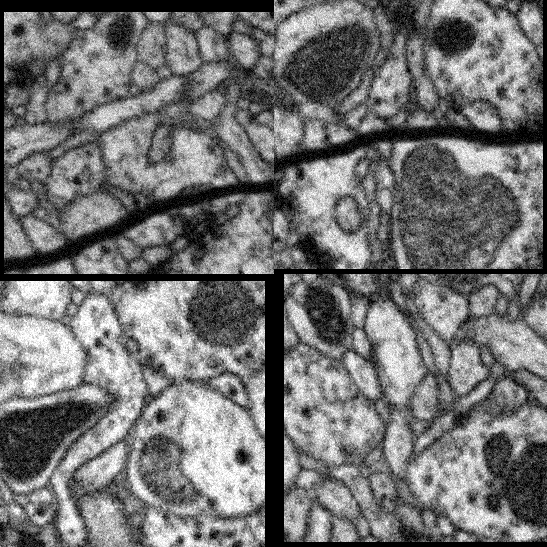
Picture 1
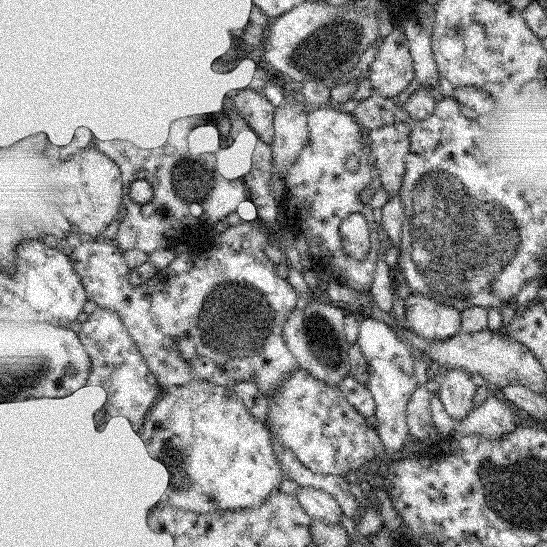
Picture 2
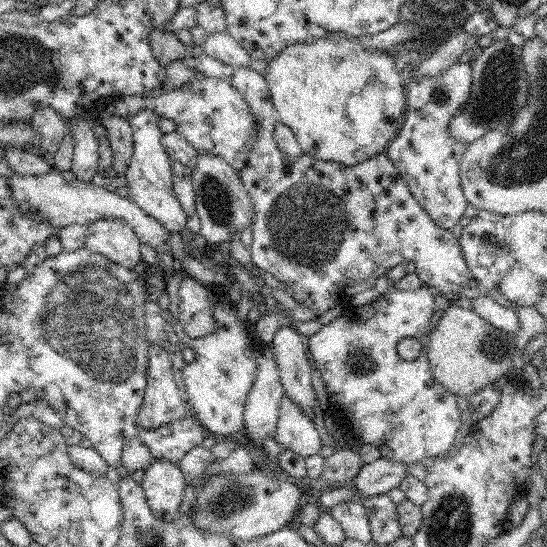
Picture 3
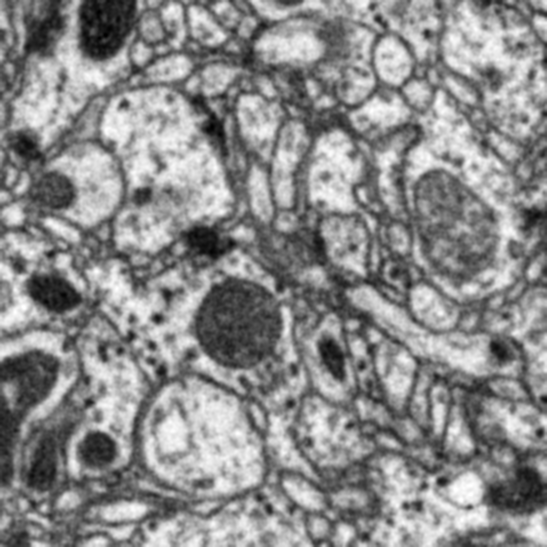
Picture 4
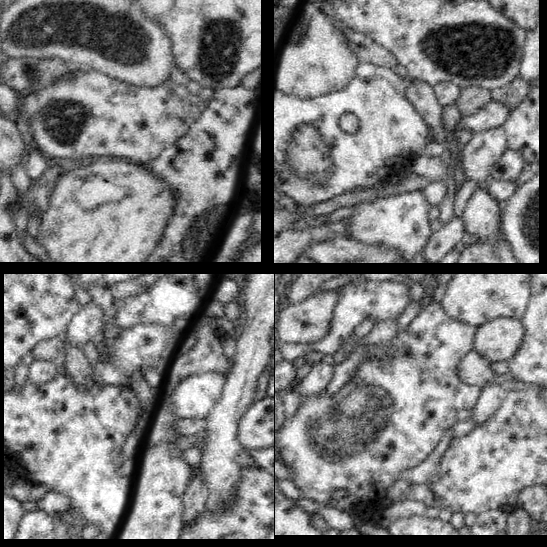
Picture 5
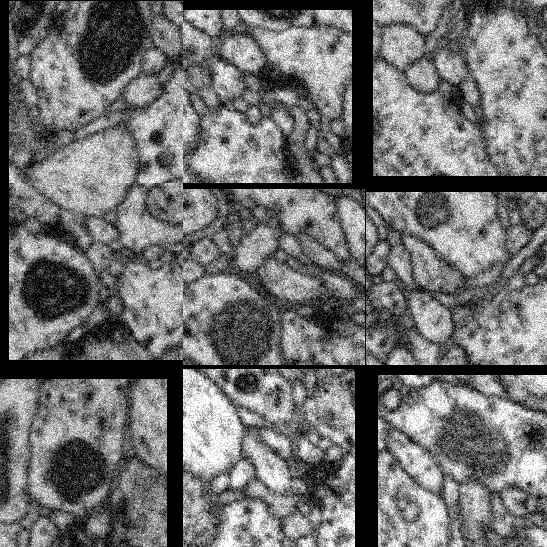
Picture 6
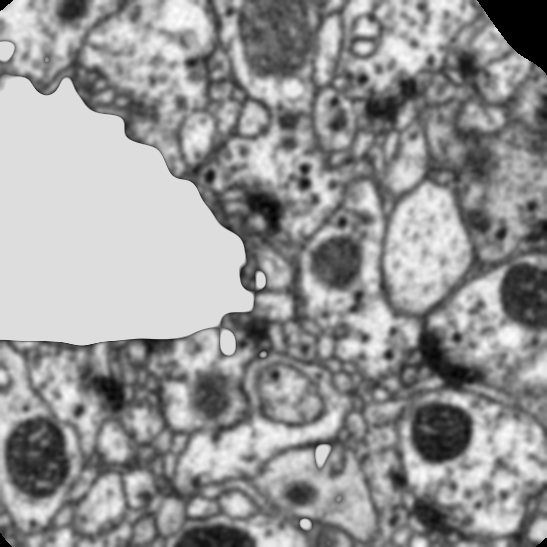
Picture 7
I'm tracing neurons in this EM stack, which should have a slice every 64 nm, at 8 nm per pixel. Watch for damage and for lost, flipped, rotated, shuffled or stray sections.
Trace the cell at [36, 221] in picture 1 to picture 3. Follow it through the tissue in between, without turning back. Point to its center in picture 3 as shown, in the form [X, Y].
[501, 316]

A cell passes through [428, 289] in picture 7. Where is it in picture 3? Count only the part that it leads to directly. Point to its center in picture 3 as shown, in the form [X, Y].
[343, 102]

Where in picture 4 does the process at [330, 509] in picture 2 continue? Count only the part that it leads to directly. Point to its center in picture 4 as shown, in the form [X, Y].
[311, 499]

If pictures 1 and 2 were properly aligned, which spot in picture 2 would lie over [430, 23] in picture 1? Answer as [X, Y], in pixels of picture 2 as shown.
[433, 15]

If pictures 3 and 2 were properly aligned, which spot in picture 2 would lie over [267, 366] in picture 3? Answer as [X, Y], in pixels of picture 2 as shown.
[284, 181]

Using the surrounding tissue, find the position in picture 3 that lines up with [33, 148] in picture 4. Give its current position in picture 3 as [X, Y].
[519, 389]

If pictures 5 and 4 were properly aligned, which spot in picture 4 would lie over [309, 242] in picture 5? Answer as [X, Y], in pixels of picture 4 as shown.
[266, 216]

